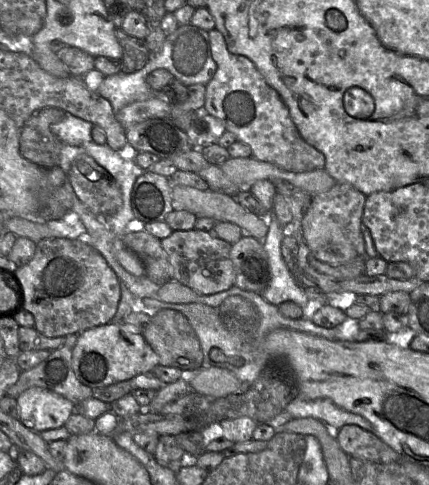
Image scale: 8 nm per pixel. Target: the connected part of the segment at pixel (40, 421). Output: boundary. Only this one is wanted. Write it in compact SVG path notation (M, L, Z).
M40 387L25 390L16 398L16 402L18 419L38 433L64 426L75 411L74 404L68 399Z

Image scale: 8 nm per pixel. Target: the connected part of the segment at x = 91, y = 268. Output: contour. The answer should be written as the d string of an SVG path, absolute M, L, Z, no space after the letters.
M47 238L37 243L34 256L26 264L16 267L16 274L21 281L25 295L25 309L34 317L34 328L42 335L54 338L65 337L69 334L80 334L81 332L107 324L111 322L116 314L119 304L121 291L120 282L113 269L107 264L102 255L87 240L68 239L68 238Z

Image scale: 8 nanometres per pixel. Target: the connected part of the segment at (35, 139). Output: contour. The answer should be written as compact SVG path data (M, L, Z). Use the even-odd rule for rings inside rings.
M34 113L21 127L19 151L21 155L43 167L59 166L62 143L51 132L49 126Z

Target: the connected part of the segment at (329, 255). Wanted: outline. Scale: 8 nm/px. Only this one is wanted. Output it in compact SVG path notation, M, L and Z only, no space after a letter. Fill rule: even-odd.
M336 182L328 191L312 196L311 204L302 219L303 240L313 256L332 266L345 265L364 257L362 215L366 195L348 183Z

